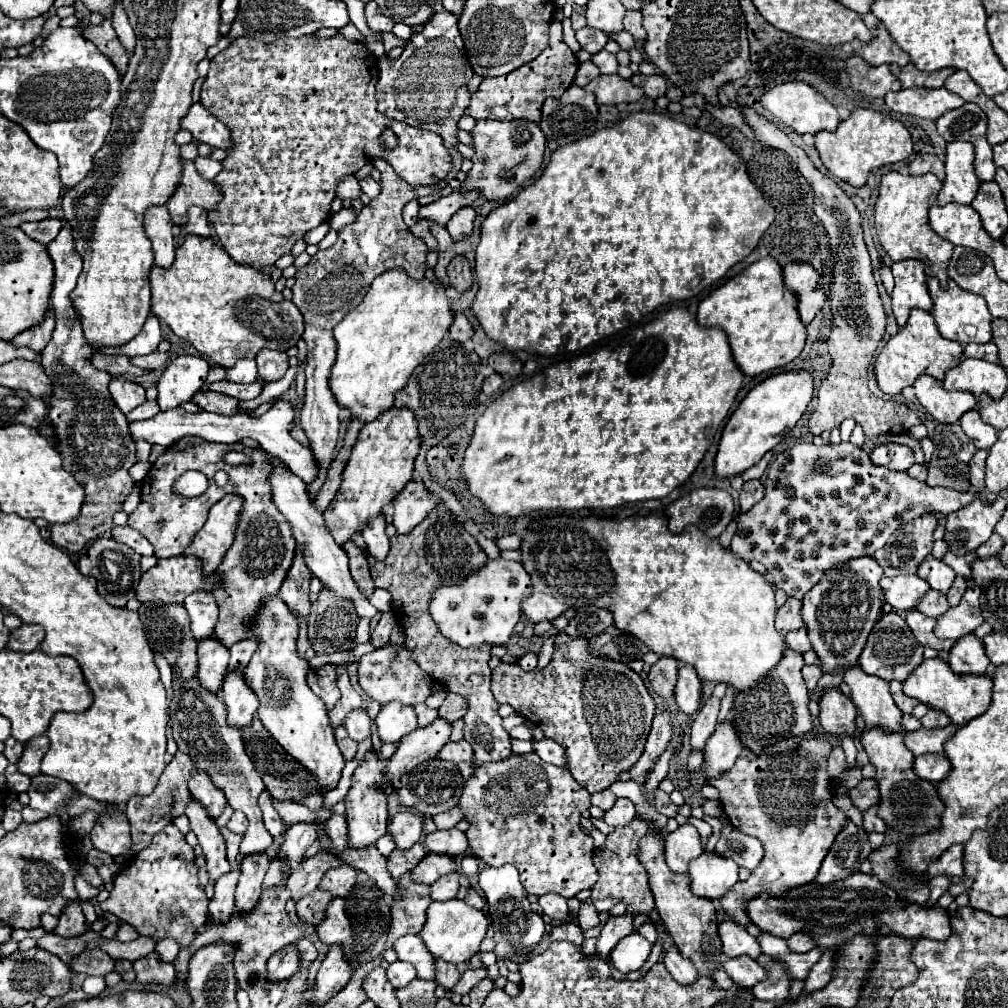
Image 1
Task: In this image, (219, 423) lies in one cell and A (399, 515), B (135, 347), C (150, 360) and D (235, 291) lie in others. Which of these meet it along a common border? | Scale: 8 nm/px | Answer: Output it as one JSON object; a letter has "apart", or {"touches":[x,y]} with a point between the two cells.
{"A":"apart","B":"apart","C":"apart","D":"apart"}

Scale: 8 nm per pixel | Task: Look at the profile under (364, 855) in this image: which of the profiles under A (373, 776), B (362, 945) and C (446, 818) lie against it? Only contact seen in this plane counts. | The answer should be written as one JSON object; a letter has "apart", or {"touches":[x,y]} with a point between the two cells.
{"A":{"touches":[361,846]},"B":{"touches":[376,884]},"C":"apart"}

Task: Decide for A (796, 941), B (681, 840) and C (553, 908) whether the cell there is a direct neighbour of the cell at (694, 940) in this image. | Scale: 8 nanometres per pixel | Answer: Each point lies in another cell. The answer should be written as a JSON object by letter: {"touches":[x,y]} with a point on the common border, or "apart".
{"A":"apart","B":{"touches":[666,862]},"C":"apart"}

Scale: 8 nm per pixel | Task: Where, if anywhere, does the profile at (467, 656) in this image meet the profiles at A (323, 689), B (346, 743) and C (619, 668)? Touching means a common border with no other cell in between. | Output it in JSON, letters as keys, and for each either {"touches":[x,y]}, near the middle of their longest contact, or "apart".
{"A":"apart","B":"apart","C":{"touches":[491,689]}}

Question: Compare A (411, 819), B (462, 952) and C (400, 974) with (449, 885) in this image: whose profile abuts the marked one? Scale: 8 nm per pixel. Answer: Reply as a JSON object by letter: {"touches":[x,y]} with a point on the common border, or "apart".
{"A":"apart","B":{"touches":[444,901]},"C":"apart"}

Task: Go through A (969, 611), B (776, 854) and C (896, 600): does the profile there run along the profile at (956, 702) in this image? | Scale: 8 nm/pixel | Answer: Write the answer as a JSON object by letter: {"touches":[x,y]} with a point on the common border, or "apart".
{"A":"apart","B":"apart","C":"apart"}

